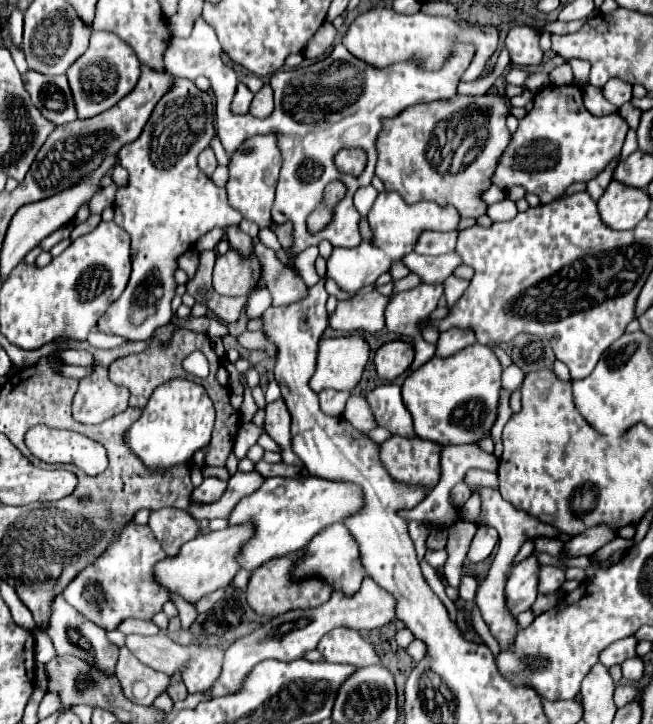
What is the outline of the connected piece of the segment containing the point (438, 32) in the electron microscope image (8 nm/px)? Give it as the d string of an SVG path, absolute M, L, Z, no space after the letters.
M382 6L382 8L374 8L374 10L368 10L366 14L358 16L350 24L350 30L344 36L342 44L348 48L348 52L352 56L360 58L362 62L366 62L374 68L386 68L390 64L398 64L398 62L414 62L414 64L422 66L422 70L440 70L446 64L446 60L450 58L450 50L454 44L474 44L476 54L461 78L464 82L472 82L482 76L482 72L486 70L488 58L498 48L498 28L492 28L488 32L460 30L450 18L426 16L422 12L404 16L404 14L394 12L388 6Z

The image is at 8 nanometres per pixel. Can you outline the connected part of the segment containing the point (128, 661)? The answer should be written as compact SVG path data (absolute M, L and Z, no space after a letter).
M125 646L119 648L115 669L124 695L145 706L166 692L170 677L142 664Z

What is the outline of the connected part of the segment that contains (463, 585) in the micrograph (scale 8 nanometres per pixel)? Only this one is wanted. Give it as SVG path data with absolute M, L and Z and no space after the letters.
M462 576L460 580L460 598L466 600L466 602L472 602L474 596L476 596L476 588L478 588L478 582L474 576Z

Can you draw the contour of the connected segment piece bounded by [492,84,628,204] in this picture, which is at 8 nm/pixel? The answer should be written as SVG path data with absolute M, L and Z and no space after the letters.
M546 86L534 96L534 108L520 120L510 144L502 152L492 174L492 184L500 190L522 186L548 204L564 194L574 182L590 182L596 178L622 150L628 126L618 114L602 118L592 116L584 102L582 90L570 86Z

